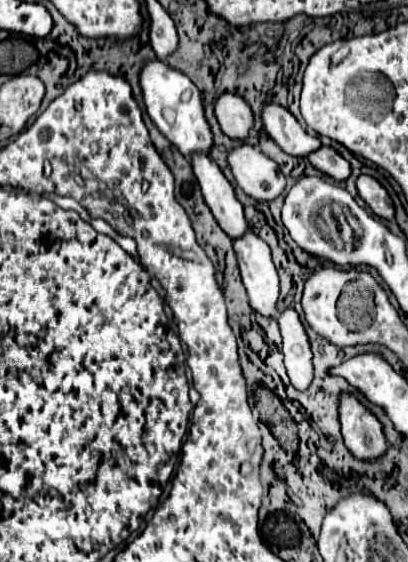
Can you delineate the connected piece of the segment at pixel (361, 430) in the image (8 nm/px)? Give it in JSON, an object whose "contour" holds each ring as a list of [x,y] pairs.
{"contour":[[[339,394],[339,422],[345,446],[355,458],[379,458],[387,450],[383,426],[353,394]]]}

